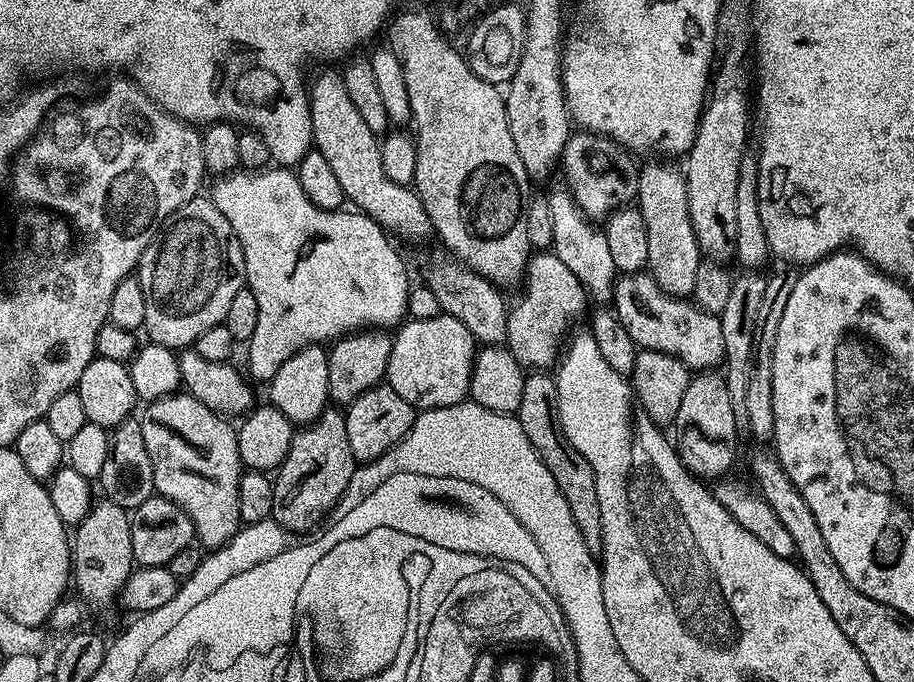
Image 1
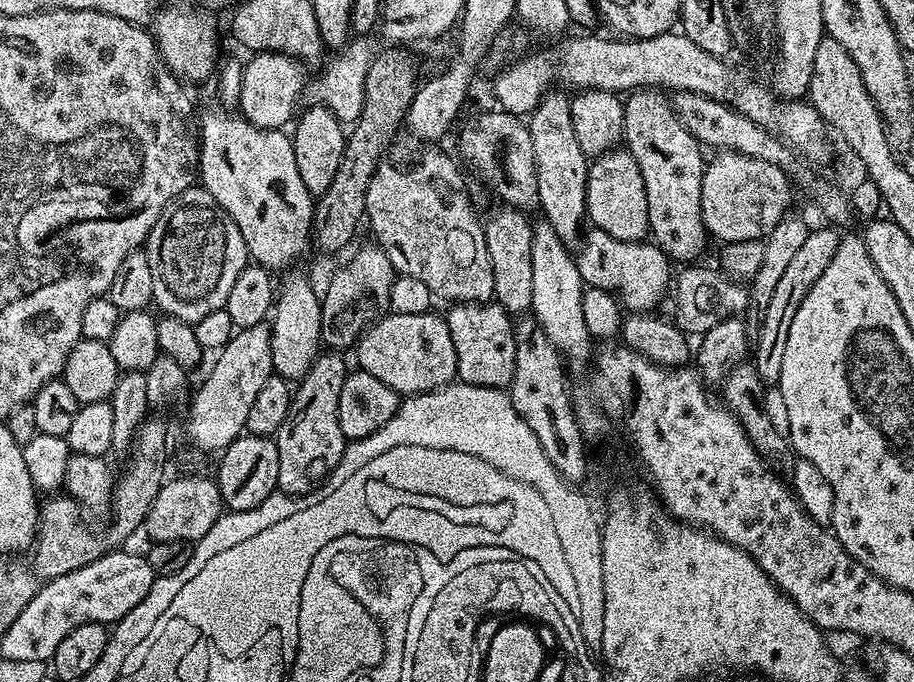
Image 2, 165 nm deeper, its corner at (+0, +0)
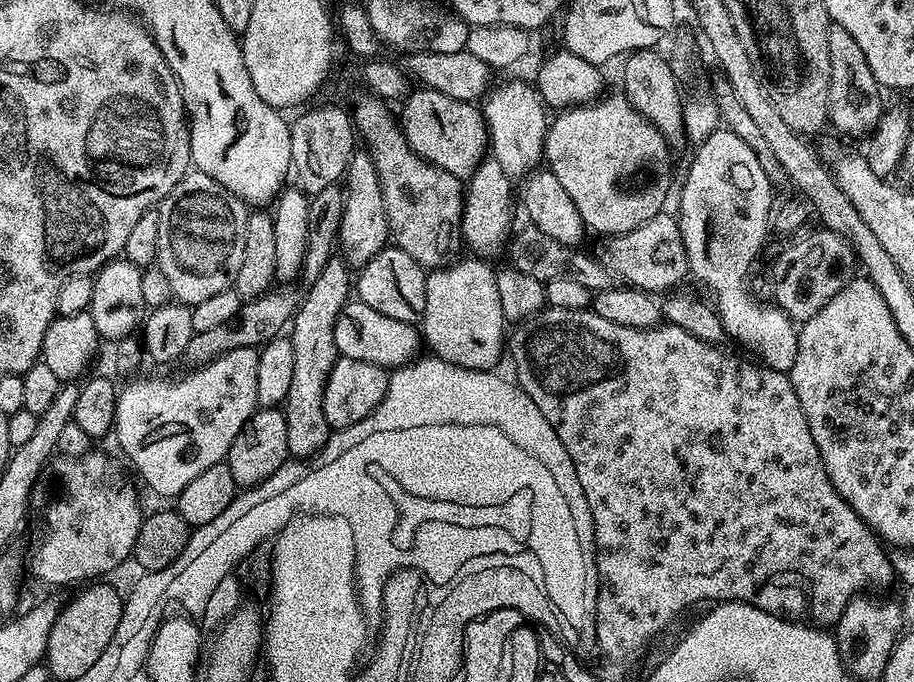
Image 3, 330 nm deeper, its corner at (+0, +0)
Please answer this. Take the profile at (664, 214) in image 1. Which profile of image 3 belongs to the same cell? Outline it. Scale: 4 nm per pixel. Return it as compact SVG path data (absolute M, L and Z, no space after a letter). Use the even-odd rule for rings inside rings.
M640 48L637 52L625 55L624 63L624 88L623 95L628 101L647 118L656 129L664 135L669 145L676 146L676 143L685 139L683 108L685 101L680 98L682 85L676 80L671 69L669 57L656 48Z

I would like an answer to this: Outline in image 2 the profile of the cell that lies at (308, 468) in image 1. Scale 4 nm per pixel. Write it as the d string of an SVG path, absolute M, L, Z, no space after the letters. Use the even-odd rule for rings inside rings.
M328 350L317 356L308 373L295 385L289 412L275 432L274 439L278 450L277 489L288 496L307 497L309 492L316 491L336 469L344 453L346 441L342 426L338 423L338 398L342 394L342 382L346 382L350 365L340 356L343 355L336 350Z

